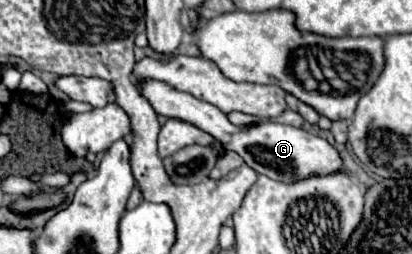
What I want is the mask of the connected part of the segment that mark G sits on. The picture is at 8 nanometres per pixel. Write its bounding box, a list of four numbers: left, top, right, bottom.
[137,80,349,182]

